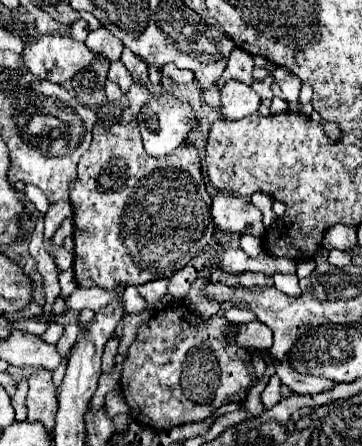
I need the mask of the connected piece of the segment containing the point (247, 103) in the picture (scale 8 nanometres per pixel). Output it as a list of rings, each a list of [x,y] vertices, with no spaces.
[[[228,80],[220,88],[220,94],[222,94],[220,114],[224,118],[238,120],[252,112],[258,112],[258,108],[260,108],[260,96],[254,92],[252,86],[244,84],[244,82]]]

